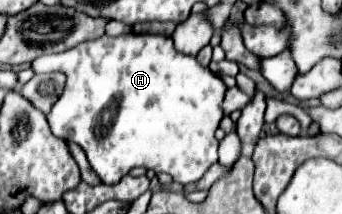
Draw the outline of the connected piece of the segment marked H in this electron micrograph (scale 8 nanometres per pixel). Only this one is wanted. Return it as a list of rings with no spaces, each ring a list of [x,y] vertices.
[[[125,33],[125,35],[119,35],[119,37],[107,37],[107,35],[103,35],[103,37],[99,37],[99,39],[95,39],[95,41],[87,41],[87,43],[81,43],[81,45],[77,45],[77,47],[73,47],[73,49],[69,49],[69,51],[63,51],[63,53],[51,53],[51,55],[43,55],[43,57],[39,57],[39,59],[33,59],[31,61],[31,67],[35,74],[44,74],[46,72],[61,72],[67,75],[67,85],[65,85],[65,91],[63,91],[63,95],[59,97],[59,101],[53,105],[53,109],[51,109],[51,113],[47,115],[47,121],[49,121],[49,127],[51,127],[51,133],[53,135],[57,135],[57,137],[61,137],[61,139],[65,139],[65,141],[73,141],[73,143],[77,143],[83,151],[85,151],[85,155],[87,155],[87,159],[89,159],[89,163],[91,163],[91,167],[93,167],[93,171],[101,177],[101,181],[103,183],[117,183],[123,175],[127,175],[129,173],[129,169],[133,169],[133,167],[145,167],[145,169],[153,169],[155,173],[169,173],[175,181],[179,181],[179,183],[183,183],[183,185],[187,185],[187,183],[191,183],[191,181],[197,181],[199,177],[203,177],[203,173],[217,161],[217,147],[219,147],[219,141],[215,139],[215,129],[219,127],[219,121],[223,119],[223,111],[221,111],[221,101],[223,101],[223,95],[225,95],[225,85],[223,85],[223,81],[215,75],[215,73],[211,73],[207,67],[203,67],[201,63],[197,63],[197,59],[195,57],[191,57],[191,55],[183,55],[183,53],[179,53],[179,51],[175,51],[175,47],[173,47],[173,43],[171,43],[171,37],[167,37],[167,35],[153,35],[153,33]]]

